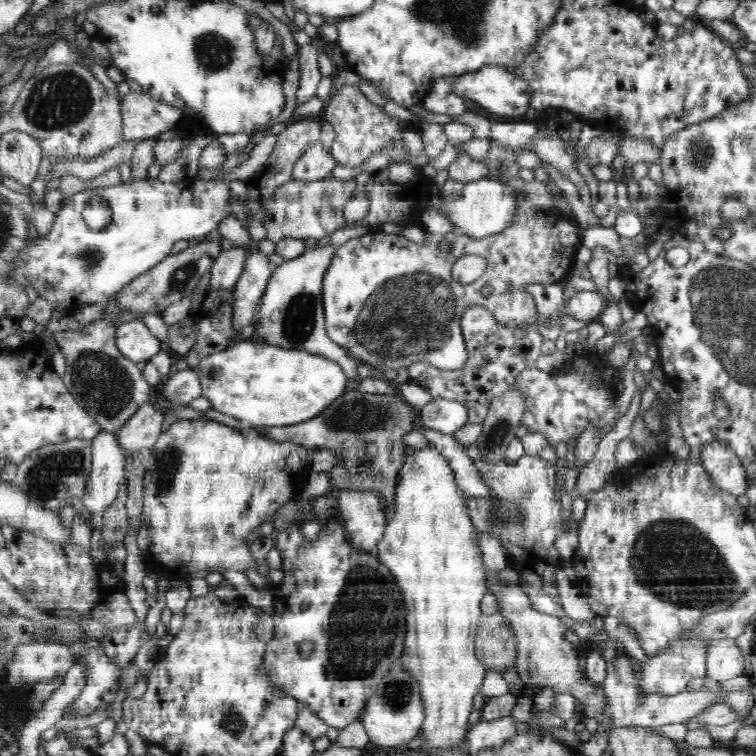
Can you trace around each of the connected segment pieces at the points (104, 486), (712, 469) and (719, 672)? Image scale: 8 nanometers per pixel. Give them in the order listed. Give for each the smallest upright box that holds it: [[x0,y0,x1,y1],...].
[[81,430,126,514],[701,444,749,497],[705,638,745,683]]

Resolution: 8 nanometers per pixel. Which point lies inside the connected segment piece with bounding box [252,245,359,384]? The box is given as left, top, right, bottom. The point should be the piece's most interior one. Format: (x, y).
(291, 315)

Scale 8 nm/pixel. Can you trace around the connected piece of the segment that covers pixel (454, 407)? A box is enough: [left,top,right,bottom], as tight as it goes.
[419,397,469,435]

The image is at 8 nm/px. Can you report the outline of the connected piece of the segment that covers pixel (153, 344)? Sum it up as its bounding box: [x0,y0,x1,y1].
[115,319,161,363]

